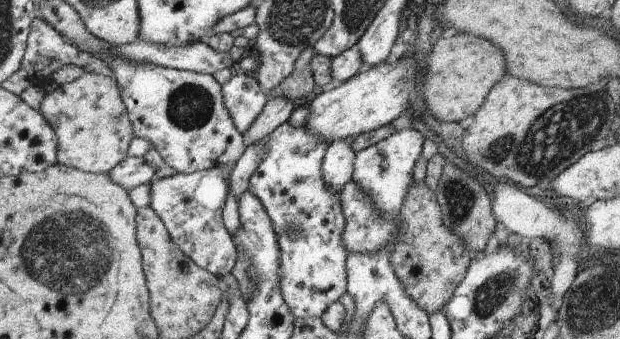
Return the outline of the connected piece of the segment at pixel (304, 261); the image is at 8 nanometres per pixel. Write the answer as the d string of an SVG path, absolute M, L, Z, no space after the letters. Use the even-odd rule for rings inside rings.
M286 122L268 139L262 163L249 187L262 199L273 219L281 247L282 293L296 318L321 318L324 311L347 292L346 216L339 192L326 183L323 167L328 148L322 135L314 135L314 131L308 131L306 127L297 128Z

